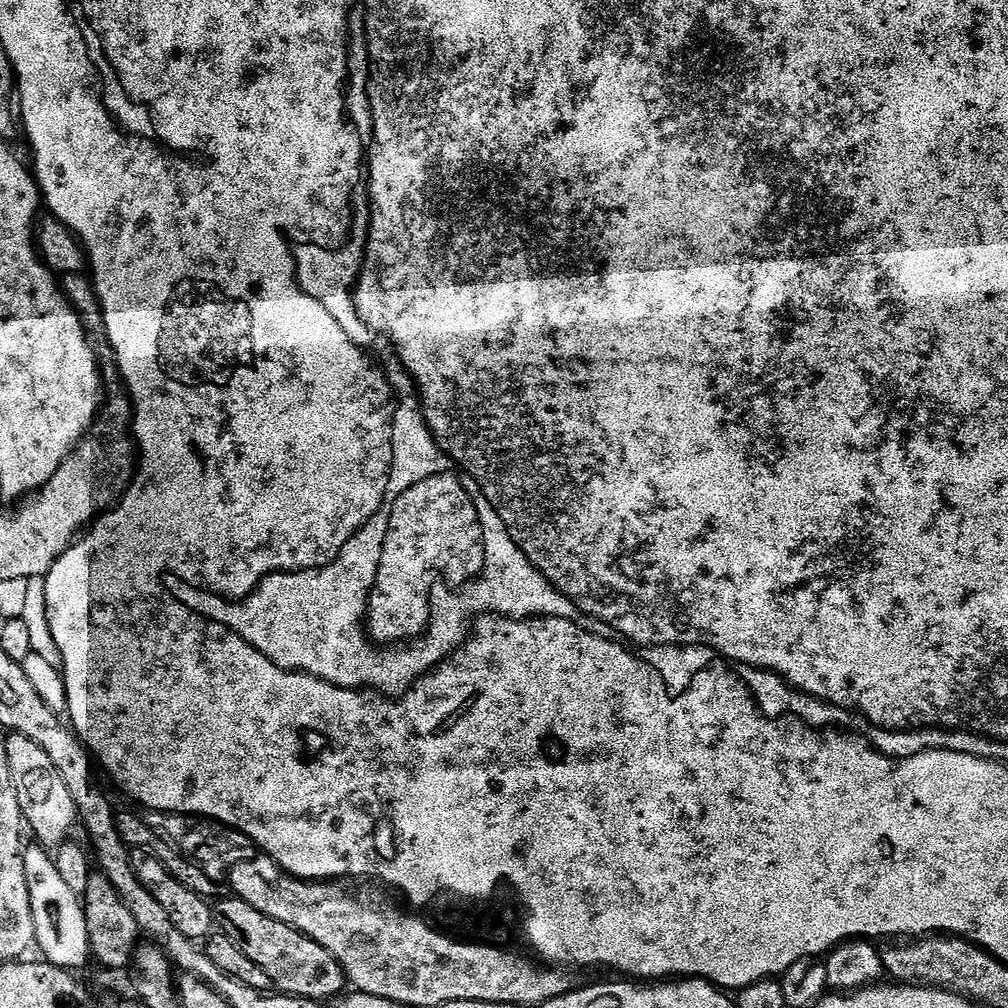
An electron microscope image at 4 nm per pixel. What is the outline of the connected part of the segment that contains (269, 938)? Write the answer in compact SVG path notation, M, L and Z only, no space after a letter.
M235 898L215 901L214 920L219 931L226 933L252 962L258 962L262 970L266 970L277 993L324 1002L327 996L334 998L345 991L346 977L342 966L326 946L318 946L314 938L302 934L297 928L262 914L262 910L256 910L250 902Z

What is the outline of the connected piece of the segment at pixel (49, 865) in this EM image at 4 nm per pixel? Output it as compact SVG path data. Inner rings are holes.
M32 842L25 847L24 865L26 884L30 886L30 910L34 914L36 927L35 947L40 948L39 955L60 968L77 970L92 956L83 899L74 894L74 890L70 890L70 885L62 878L53 853L39 843Z

